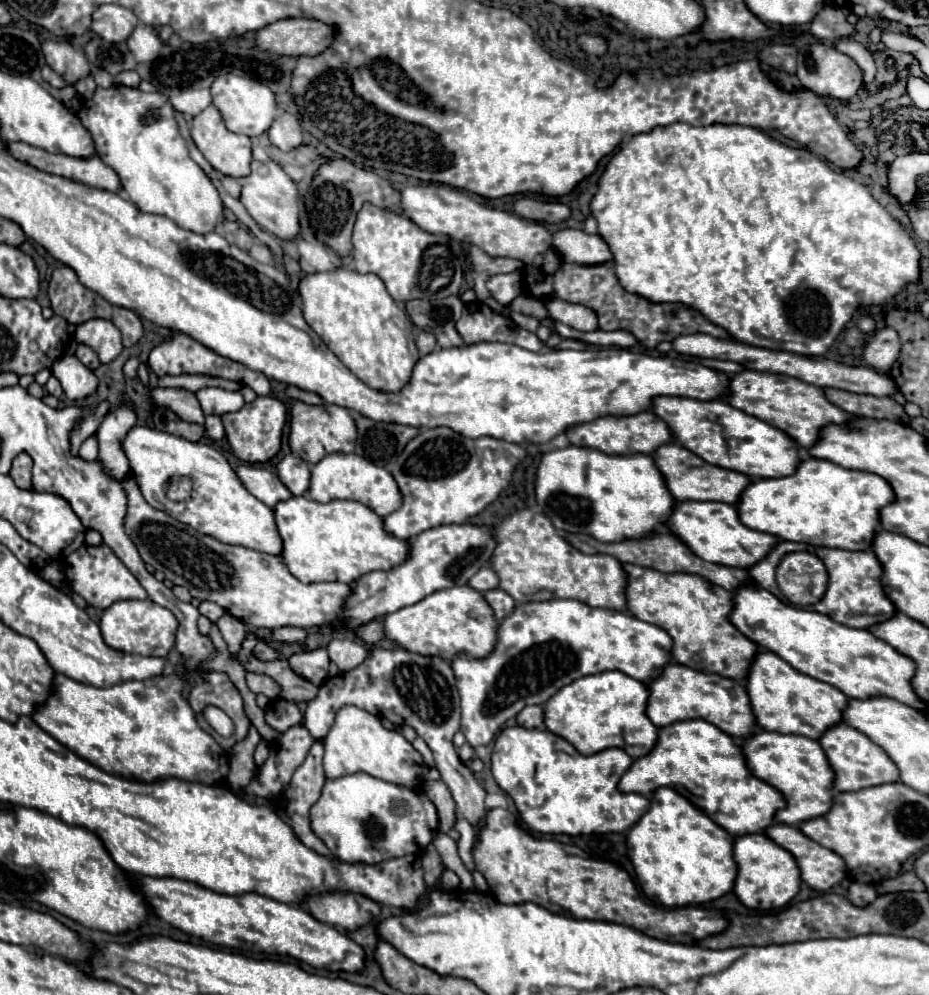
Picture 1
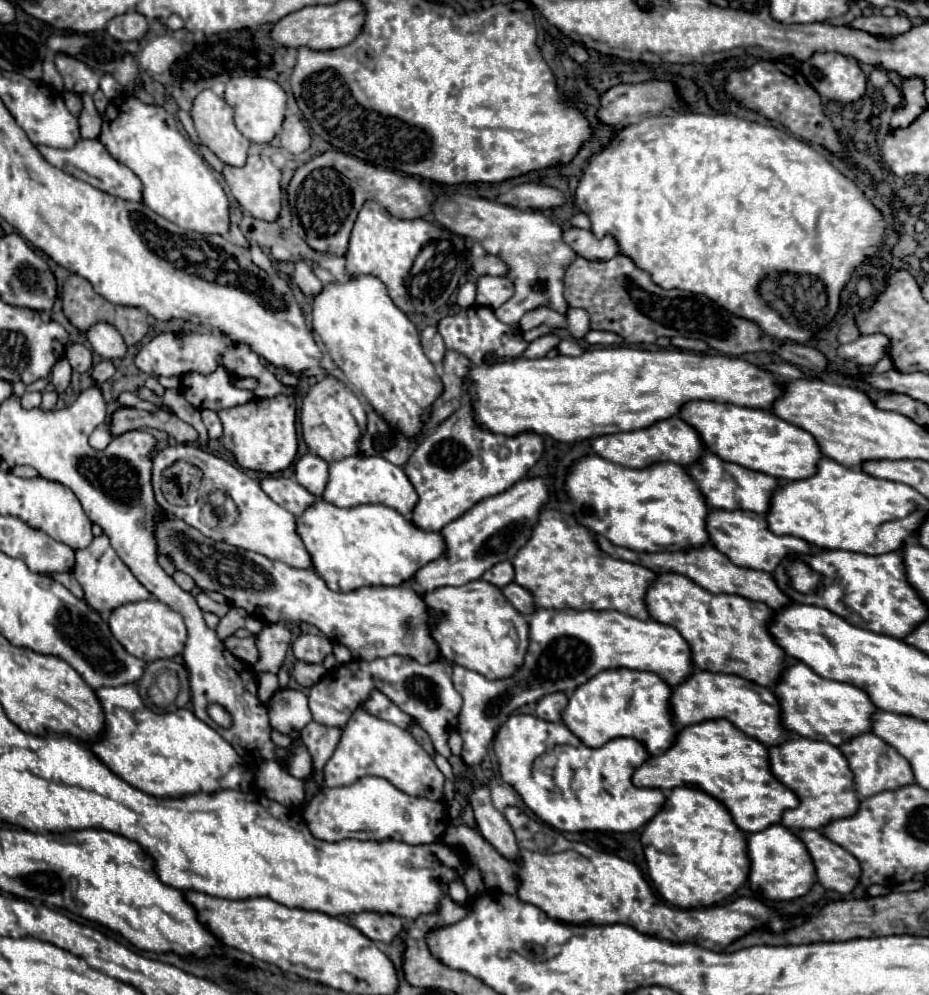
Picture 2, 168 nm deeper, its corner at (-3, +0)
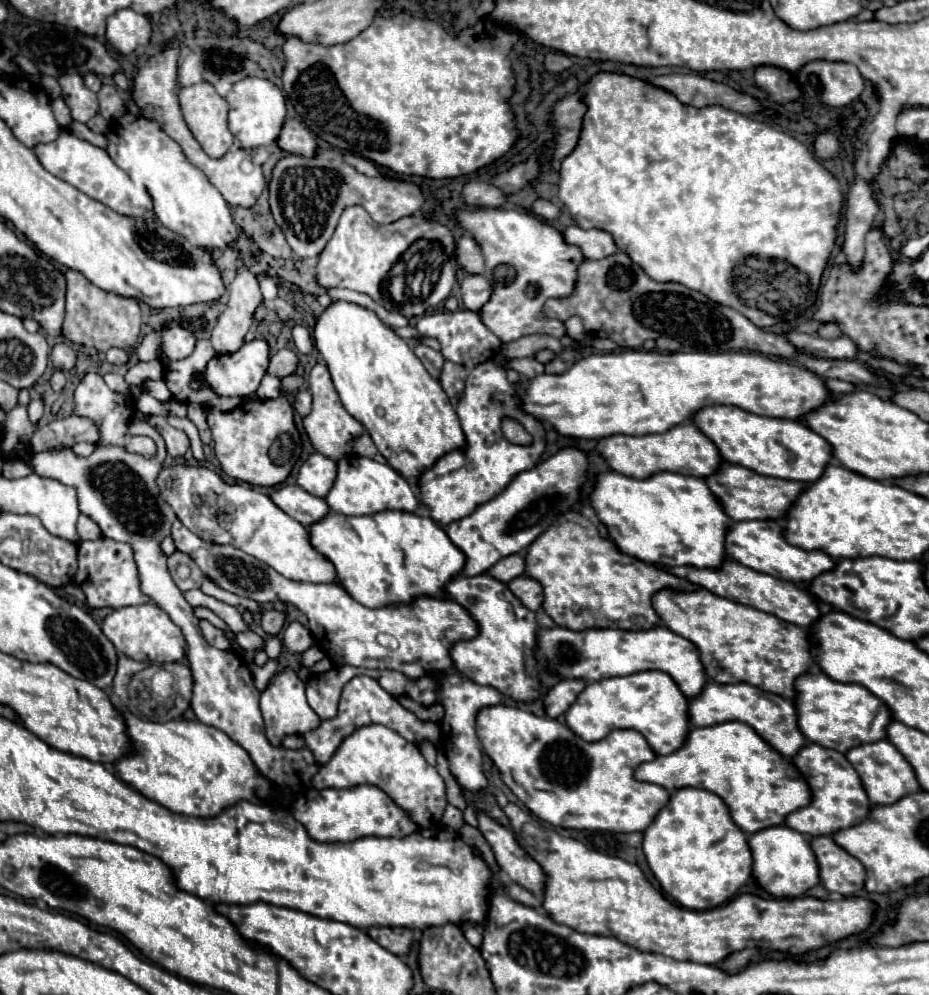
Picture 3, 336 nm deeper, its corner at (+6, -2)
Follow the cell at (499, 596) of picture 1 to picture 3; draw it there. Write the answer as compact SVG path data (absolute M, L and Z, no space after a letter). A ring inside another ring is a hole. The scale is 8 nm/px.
M518 576L508 582L508 588L522 600L522 604L528 610L536 612L542 606L544 592L542 592L542 584L538 580L532 580L530 576Z

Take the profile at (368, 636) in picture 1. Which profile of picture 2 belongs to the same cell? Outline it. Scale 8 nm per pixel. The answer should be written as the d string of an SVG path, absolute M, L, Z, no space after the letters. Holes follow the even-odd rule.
M173 516L155 518L155 540L157 540L159 556L167 556L173 562L175 570L191 576L203 592L213 590L213 592L223 594L231 602L231 606L243 608L251 618L263 620L263 624L307 622L319 628L333 644L345 644L347 648L351 648L353 656L361 660L373 660L373 658L399 654L399 656L409 656L421 664L429 664L439 656L437 644L429 636L429 626L435 622L435 616L427 612L423 598L417 596L407 586L391 586L391 588L365 586L351 592L333 592L325 586L325 582L313 570L291 568L279 560L269 560L267 556L261 556L257 552L249 552L249 550L243 552L239 548L227 546L225 542L215 542L203 536L199 530L185 524L183 520L173 518Z

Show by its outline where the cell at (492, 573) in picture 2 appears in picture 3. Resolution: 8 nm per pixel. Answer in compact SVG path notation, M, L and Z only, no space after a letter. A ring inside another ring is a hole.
M512 554L512 556L506 556L504 560L500 560L498 564L494 564L488 574L498 578L500 582L510 582L512 578L516 576L522 576L524 574L524 556L522 554Z

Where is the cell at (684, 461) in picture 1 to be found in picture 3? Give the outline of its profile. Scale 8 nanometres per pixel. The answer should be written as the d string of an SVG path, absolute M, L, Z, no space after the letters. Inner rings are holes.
M724 462L716 474L706 478L706 482L708 482L712 494L724 504L728 516L734 522L780 520L780 516L784 516L784 508L788 508L788 504L792 504L792 500L796 500L796 496L800 496L800 492L804 492L804 488L808 488L808 484L804 484L804 482L762 476L758 472L752 472L744 466L736 466L730 462Z

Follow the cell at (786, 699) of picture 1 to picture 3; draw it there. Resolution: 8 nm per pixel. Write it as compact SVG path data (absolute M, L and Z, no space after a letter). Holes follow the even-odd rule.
M810 672L796 680L796 710L802 734L824 748L848 752L854 746L878 742L886 738L886 728L892 722L888 706L860 684L844 684L828 678L824 672Z

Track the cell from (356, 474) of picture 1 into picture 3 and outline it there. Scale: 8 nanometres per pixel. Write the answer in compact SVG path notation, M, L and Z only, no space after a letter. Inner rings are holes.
M346 456L338 462L338 476L332 490L326 496L328 506L346 516L368 516L384 510L400 510L412 512L418 508L418 496L404 476L400 476L388 464L378 464L376 460L368 460L362 456Z

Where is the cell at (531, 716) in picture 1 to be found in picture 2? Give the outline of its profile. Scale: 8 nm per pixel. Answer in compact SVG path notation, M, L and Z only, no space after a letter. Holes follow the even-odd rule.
M563 692L549 694L537 702L535 716L541 720L547 720L547 722L555 722L555 720L561 722L561 710L565 708L565 704L567 704L567 694L563 694ZM555 712L557 712L557 718L555 718Z

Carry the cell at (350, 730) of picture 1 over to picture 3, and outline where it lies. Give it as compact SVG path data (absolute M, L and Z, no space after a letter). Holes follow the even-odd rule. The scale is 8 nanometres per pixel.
M380 724L362 726L354 734L350 734L340 744L332 760L324 764L312 778L312 786L316 790L354 788L360 784L372 784L384 790L394 800L394 804L408 812L410 820L422 830L438 828L444 808L448 806L446 786L438 770L424 760L416 744L406 742L400 734Z

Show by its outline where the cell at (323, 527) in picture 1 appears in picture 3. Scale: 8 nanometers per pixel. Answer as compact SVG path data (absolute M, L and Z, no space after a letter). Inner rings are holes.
M386 510L372 516L344 516L330 512L324 520L310 526L310 540L314 548L336 566L340 586L368 608L384 608L384 604L408 604L408 600L416 600L416 596L446 598L444 584L456 578L464 568L464 552L460 552L460 548L448 540L444 528L440 528L430 516L410 512Z

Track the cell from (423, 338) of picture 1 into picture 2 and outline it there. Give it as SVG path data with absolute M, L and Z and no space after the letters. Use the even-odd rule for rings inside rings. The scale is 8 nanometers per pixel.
M427 326L423 332L421 332L421 344L423 344L423 350L427 354L427 358L437 364L443 360L443 354L445 354L445 342L441 338L441 334L437 332L435 326Z

